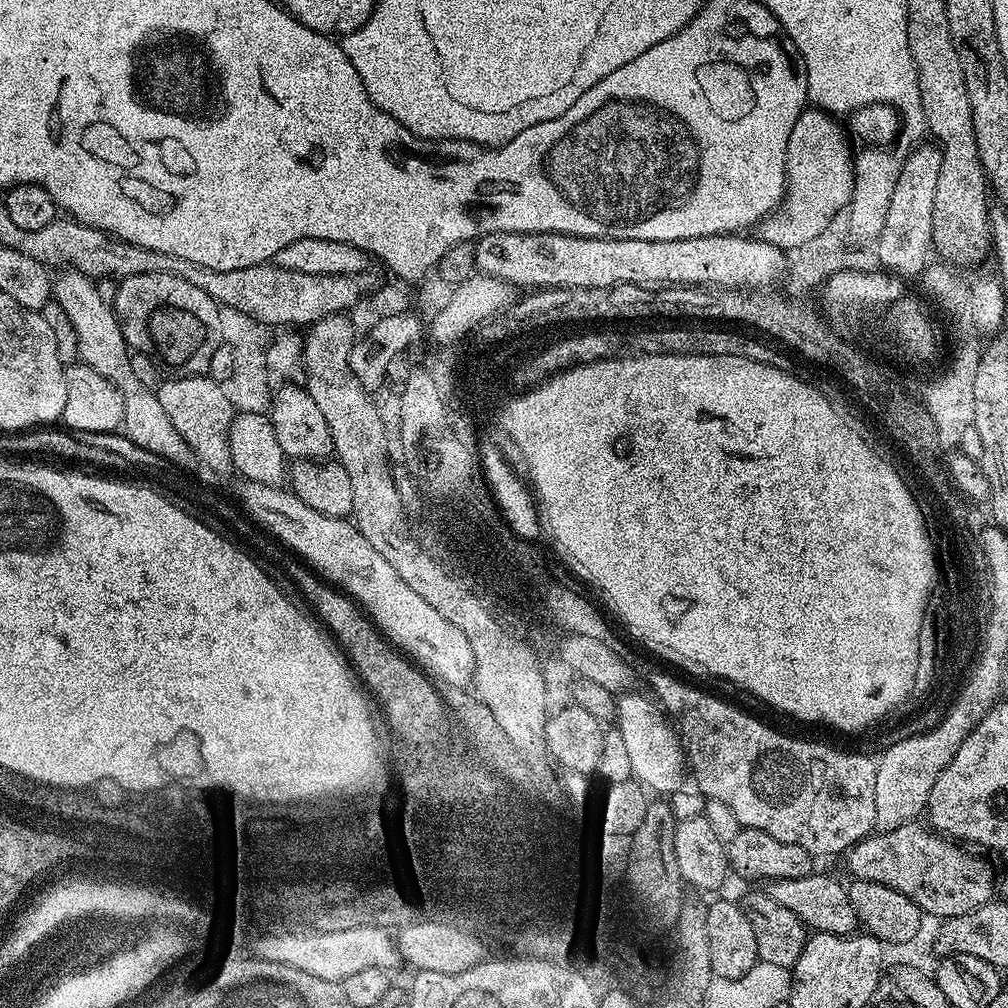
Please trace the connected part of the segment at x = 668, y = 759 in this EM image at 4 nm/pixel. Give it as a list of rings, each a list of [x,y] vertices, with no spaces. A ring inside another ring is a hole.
[[[620,696],[616,700],[616,728],[626,755],[630,757],[632,775],[645,789],[675,794],[685,787],[686,757],[679,735],[655,699],[644,696]]]

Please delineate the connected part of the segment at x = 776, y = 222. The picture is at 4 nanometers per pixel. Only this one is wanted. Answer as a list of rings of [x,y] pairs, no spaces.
[[[812,106],[794,122],[790,142],[786,142],[784,198],[776,211],[760,221],[759,239],[790,250],[792,245],[820,232],[850,200],[855,189],[855,161],[850,152],[848,156],[846,138],[836,120],[835,115]]]

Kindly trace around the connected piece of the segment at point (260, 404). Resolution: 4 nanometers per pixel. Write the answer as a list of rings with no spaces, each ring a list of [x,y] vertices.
[[[221,307],[218,314],[220,323],[220,345],[216,351],[216,357],[212,359],[210,375],[213,380],[222,386],[222,394],[230,398],[233,409],[237,413],[269,411],[274,395],[273,385],[268,385],[270,373],[266,354],[264,353],[265,341],[260,341],[261,325],[252,320],[242,310]]]

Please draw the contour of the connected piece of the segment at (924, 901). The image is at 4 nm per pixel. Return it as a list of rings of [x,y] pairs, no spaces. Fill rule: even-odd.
[[[903,824],[889,832],[877,831],[865,836],[846,853],[849,877],[880,882],[890,890],[898,890],[898,894],[906,894],[921,912],[932,918],[961,916],[989,903],[994,896],[993,865],[991,868],[986,861],[971,856],[967,847],[921,824]]]

